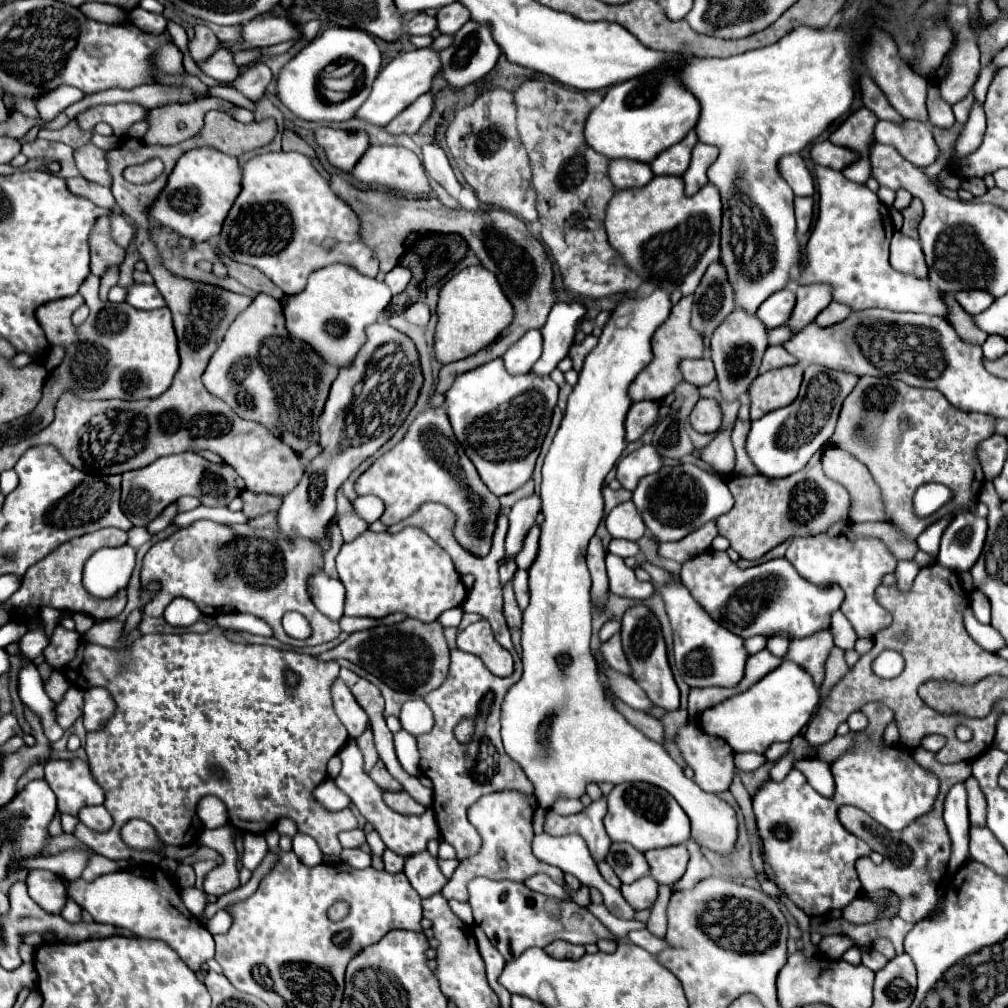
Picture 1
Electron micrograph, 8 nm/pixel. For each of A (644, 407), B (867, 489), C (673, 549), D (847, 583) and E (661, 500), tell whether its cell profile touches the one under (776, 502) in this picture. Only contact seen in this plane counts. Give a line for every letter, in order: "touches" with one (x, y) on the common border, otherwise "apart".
A: apart
B: touches (838, 483)
C: touches (716, 528)
D: touches (820, 533)
E: touches (731, 496)

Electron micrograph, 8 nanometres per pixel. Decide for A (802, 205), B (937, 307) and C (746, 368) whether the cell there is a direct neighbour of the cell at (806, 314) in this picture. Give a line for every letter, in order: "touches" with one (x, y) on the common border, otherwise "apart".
A: apart
B: touches (818, 283)
C: apart

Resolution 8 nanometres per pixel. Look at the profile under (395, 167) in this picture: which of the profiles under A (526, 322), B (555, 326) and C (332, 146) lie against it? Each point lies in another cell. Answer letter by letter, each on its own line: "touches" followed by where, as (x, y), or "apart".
A: touches (394, 193)
B: apart
C: touches (359, 158)

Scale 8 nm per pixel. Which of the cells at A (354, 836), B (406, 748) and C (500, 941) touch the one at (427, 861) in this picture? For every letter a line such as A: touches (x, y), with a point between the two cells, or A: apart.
A: apart
B: apart
C: apart

